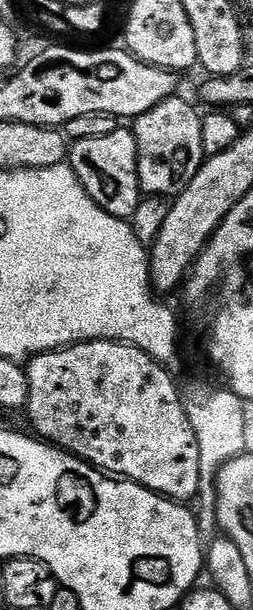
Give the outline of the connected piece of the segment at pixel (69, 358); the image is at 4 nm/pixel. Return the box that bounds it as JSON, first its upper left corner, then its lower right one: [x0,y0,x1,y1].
[24,339,200,501]

